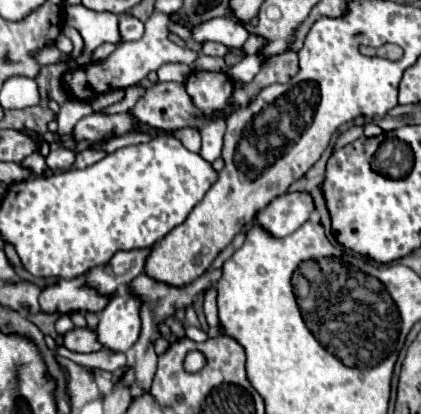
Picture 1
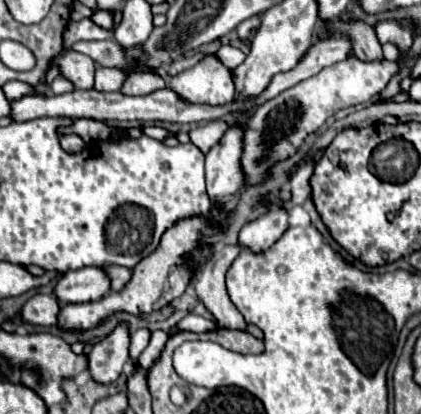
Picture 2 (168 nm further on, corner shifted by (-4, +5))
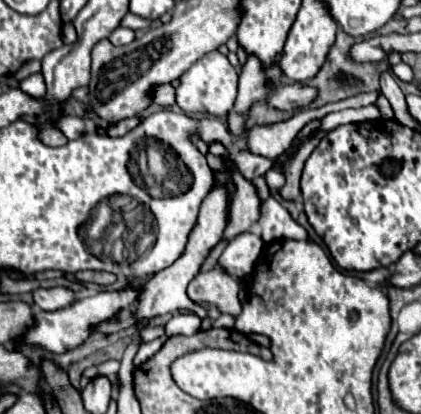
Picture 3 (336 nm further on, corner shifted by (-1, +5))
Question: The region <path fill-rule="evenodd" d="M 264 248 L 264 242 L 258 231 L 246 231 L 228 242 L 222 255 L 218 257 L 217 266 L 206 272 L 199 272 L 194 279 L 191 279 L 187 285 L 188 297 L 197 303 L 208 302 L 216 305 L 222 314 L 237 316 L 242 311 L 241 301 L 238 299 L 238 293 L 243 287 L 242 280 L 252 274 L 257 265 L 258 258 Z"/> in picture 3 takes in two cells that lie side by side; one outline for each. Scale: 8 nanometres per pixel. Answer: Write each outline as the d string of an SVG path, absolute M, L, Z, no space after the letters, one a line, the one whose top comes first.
M258 231L240 233L228 242L218 257L217 266L231 278L242 281L254 271L263 248L264 242Z
M216 266L212 270L199 272L187 285L188 297L197 303L208 302L216 305L222 314L237 316L242 311L238 293L243 283L241 280L231 278L223 269Z

